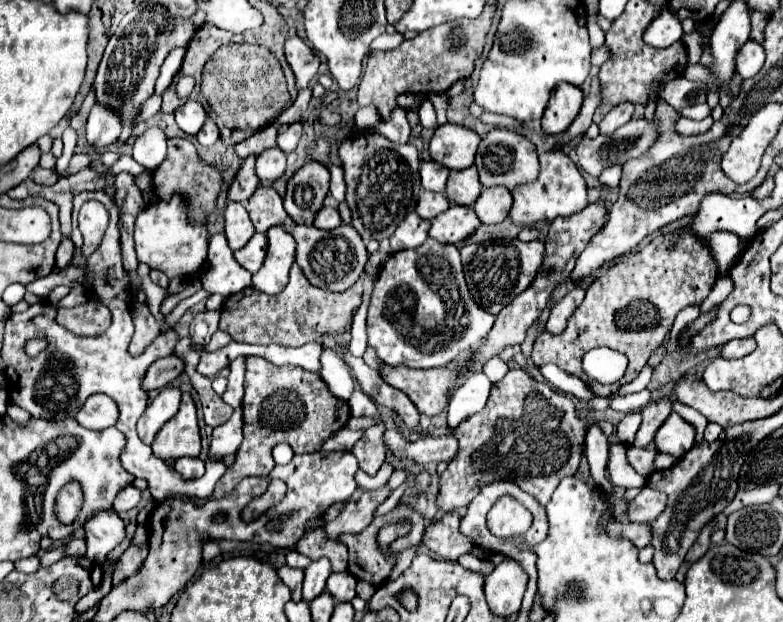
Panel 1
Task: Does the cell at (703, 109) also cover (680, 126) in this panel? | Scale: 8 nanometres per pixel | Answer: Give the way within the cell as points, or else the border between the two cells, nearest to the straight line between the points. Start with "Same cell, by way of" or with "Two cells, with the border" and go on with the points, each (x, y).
Two cells, with the border (679, 116), (690, 118), (691, 120), (701, 121), (707, 118), (707, 116), (711, 115)

